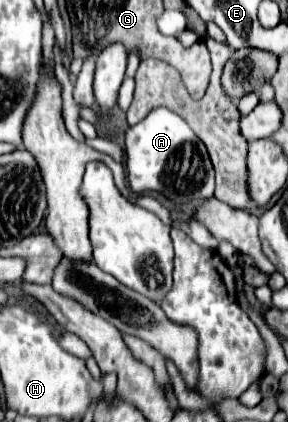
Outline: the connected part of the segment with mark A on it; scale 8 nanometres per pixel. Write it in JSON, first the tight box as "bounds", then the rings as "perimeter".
{"bounds":[125,108,213,204],"perimeter":[[[155,108],[145,120],[131,126],[125,134],[127,180],[135,194],[161,192],[175,204],[205,200],[213,196],[213,166],[205,144],[193,134],[191,126],[169,108]]]}

